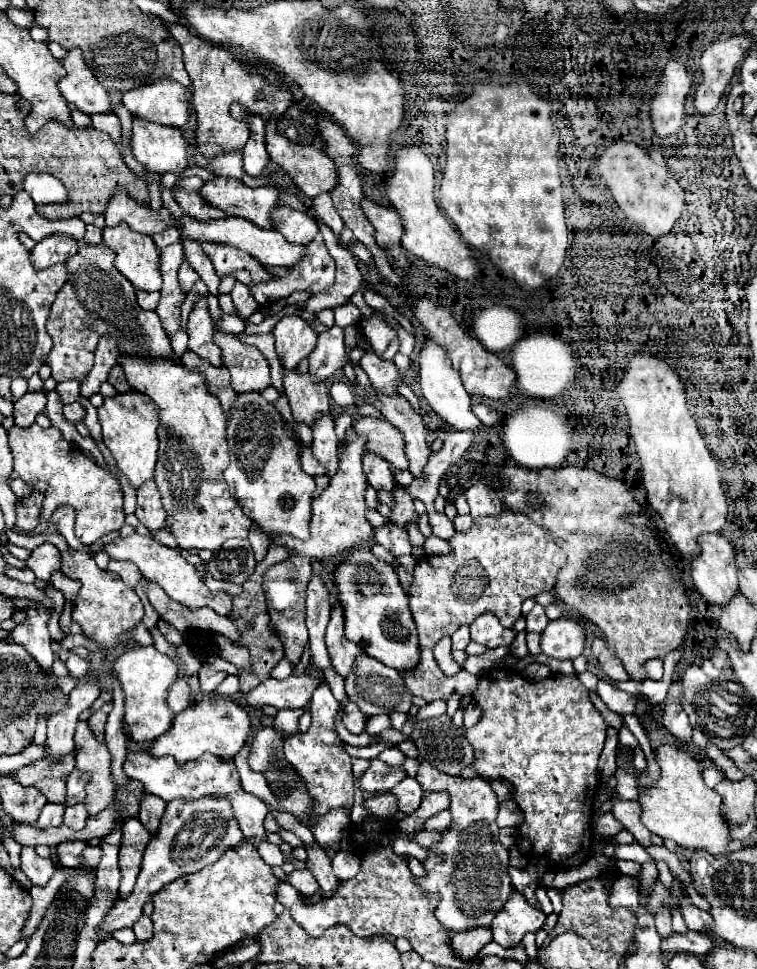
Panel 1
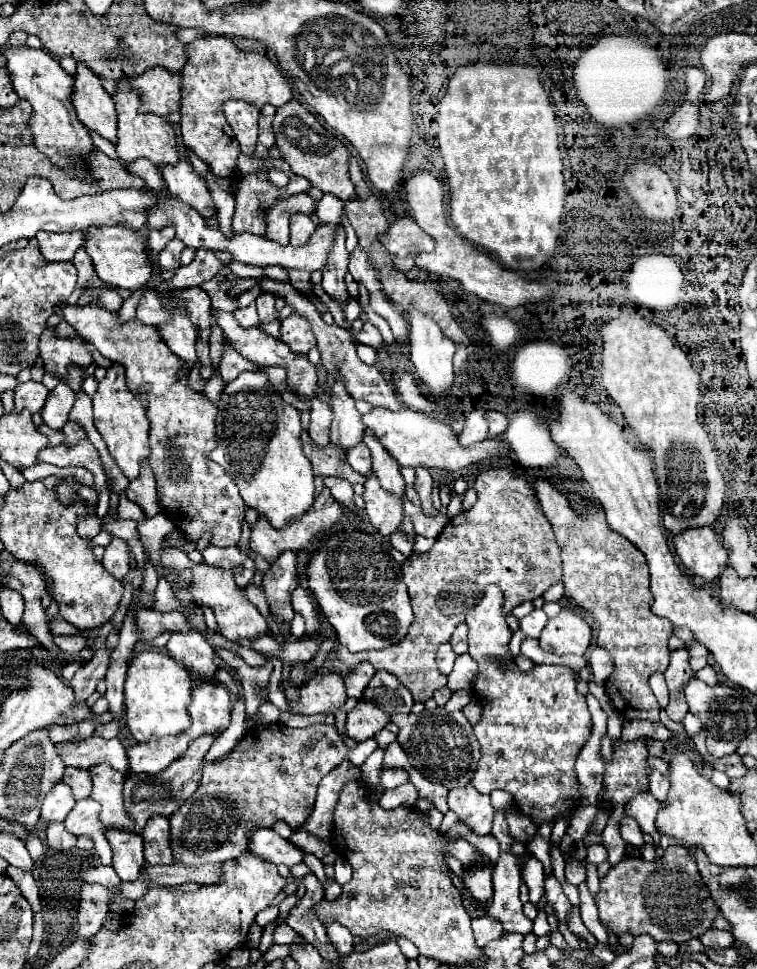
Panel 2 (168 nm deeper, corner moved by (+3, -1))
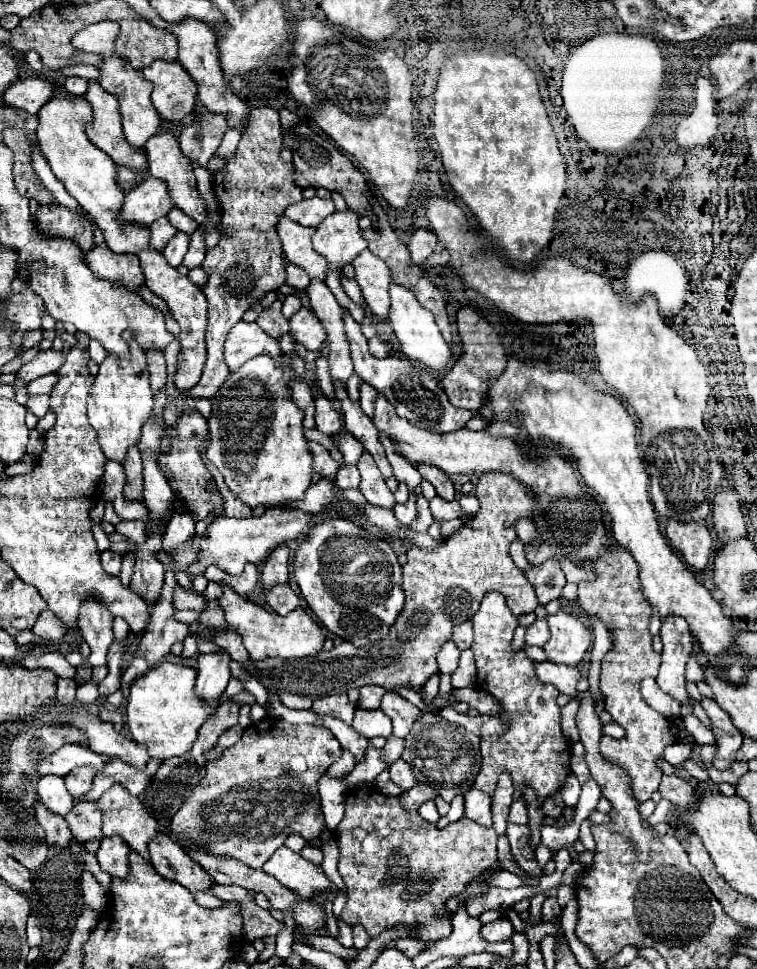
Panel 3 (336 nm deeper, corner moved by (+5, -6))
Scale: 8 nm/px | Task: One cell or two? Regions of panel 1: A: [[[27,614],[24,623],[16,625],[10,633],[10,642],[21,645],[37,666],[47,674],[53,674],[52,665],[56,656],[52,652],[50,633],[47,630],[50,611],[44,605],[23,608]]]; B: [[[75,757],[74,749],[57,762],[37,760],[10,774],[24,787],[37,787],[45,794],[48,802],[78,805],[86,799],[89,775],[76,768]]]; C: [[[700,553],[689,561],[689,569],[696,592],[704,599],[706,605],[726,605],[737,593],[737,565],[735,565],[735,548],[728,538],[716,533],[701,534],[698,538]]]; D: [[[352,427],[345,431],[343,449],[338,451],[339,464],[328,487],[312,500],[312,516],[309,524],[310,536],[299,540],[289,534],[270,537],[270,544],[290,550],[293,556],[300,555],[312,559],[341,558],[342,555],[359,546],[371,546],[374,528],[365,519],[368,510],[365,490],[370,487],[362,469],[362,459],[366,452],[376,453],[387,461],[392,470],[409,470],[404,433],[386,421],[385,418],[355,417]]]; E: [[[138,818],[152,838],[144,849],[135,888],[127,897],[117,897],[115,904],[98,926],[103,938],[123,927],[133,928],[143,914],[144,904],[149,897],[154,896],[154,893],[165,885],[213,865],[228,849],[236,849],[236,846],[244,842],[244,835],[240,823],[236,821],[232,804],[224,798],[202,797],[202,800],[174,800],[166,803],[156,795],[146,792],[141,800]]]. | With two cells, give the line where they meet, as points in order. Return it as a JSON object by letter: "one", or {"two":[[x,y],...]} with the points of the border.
{"A":"one","B":{"two":[[75,768],[65,779],[64,802]]},"C":"one","D":{"two":[[353,426],[352,428],[357,433],[362,433],[367,438],[364,447],[366,451]]},"E":{"two":[[167,803],[161,820],[153,836]]}}

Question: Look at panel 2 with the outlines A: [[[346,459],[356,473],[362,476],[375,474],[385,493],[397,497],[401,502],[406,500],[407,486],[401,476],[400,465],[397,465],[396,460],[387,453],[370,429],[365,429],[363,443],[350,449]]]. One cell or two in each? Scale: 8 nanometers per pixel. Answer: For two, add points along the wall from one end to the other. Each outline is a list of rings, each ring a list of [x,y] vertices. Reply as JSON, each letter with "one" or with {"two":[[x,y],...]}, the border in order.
{"A":{"two":[[362,443],[371,454],[371,468],[373,472]]}}

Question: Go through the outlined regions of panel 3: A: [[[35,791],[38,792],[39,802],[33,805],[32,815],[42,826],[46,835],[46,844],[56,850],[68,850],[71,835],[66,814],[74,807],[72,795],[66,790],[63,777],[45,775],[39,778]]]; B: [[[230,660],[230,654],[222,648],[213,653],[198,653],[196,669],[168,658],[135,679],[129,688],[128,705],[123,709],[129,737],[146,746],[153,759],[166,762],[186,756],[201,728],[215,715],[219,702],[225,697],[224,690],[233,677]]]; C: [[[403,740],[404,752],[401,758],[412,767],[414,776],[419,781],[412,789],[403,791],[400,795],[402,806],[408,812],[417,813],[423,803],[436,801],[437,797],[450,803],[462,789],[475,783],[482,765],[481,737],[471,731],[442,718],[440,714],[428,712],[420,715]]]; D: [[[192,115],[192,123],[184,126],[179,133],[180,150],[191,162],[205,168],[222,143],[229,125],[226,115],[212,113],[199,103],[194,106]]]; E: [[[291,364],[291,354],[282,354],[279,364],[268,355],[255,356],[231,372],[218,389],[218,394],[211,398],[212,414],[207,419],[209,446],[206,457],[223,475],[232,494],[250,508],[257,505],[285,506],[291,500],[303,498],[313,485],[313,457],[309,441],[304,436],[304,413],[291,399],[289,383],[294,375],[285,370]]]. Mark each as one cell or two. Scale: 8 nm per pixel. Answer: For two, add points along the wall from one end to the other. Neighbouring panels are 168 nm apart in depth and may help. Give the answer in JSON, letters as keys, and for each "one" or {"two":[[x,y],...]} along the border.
{"A":{"two":[[39,802],[49,810],[64,816]]},"B":{"two":[[196,669],[195,694],[202,699],[217,699],[219,701]]},"C":{"two":[[418,782],[429,784],[437,791],[439,796]]},"D":"one","E":"one"}

